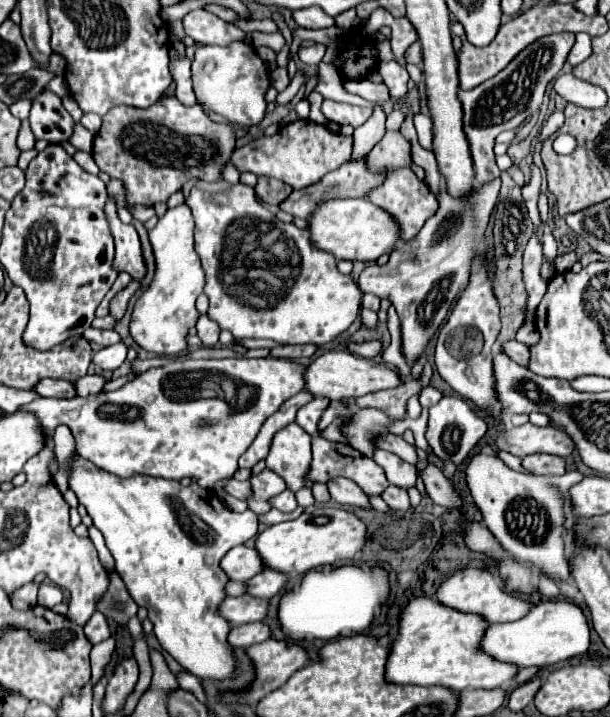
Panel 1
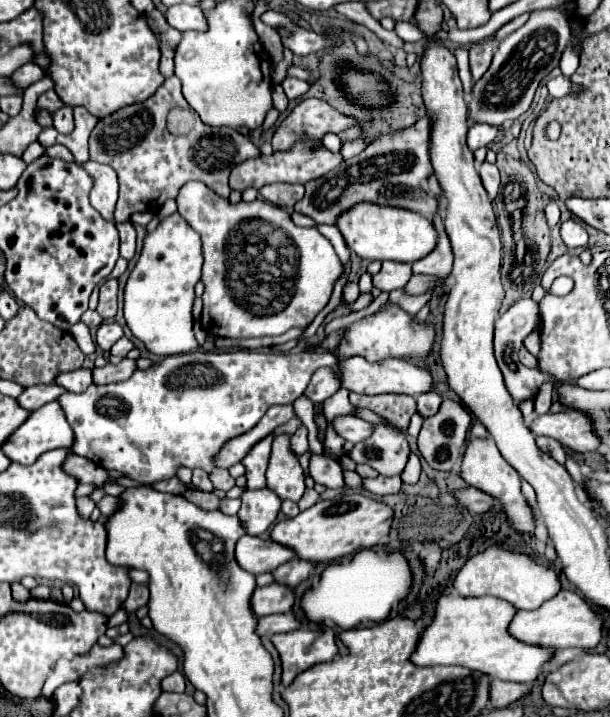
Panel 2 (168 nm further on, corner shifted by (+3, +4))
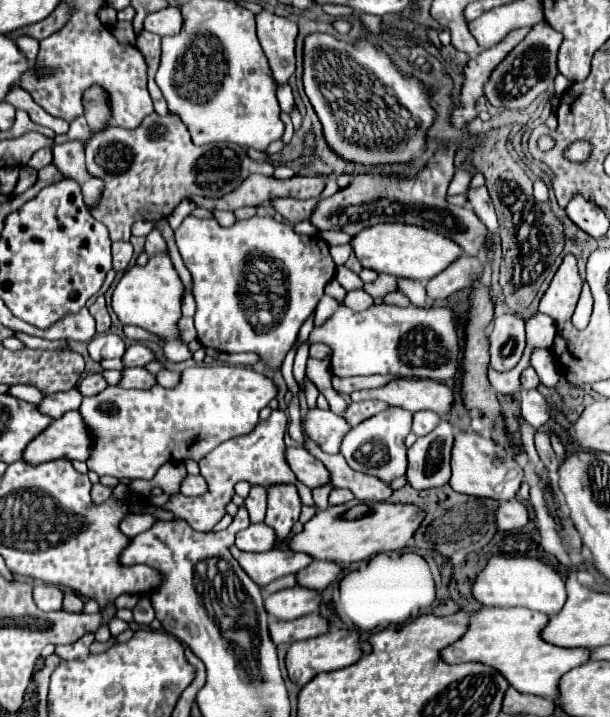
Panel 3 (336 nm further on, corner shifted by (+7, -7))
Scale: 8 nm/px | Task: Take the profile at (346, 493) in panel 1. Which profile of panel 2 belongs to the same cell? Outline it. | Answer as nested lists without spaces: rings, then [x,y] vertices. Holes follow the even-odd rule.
[[[310,454],[310,476],[314,482],[324,484],[326,488],[342,488],[342,466],[338,460],[326,456],[326,454]]]

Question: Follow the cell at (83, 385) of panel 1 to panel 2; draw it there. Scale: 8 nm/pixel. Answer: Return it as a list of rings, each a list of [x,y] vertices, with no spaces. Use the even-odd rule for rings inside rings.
[[[122,358],[120,364],[106,364],[104,368],[94,368],[94,384],[110,384],[128,380],[136,372],[136,360]]]

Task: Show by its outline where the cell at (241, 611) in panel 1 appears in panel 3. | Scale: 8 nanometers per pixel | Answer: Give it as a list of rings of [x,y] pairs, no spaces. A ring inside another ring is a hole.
[[[302,587],[284,589],[278,593],[272,593],[264,599],[266,613],[276,619],[284,619],[284,621],[314,613],[318,609],[318,605],[320,605],[320,593],[308,591]]]

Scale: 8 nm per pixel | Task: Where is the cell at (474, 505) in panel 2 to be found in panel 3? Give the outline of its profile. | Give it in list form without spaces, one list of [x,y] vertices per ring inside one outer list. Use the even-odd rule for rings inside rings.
[[[520,501],[500,503],[494,515],[498,529],[516,529],[528,523],[528,507]]]

